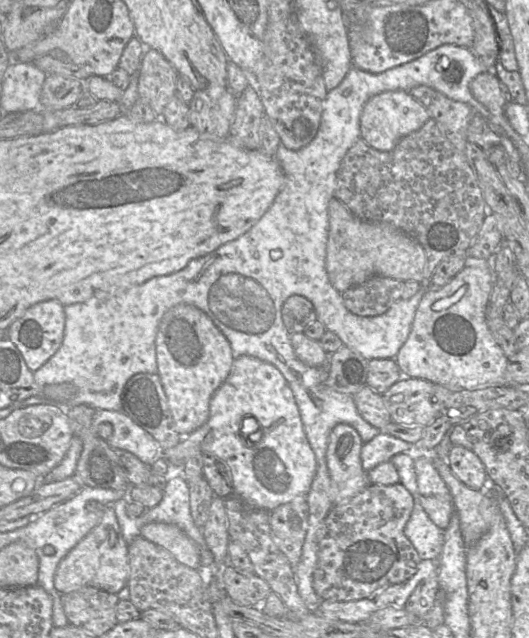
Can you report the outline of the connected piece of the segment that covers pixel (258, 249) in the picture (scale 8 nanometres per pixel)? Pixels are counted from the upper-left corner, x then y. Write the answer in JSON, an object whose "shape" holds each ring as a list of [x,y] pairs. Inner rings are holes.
{"shape":[[[443,44],[443,45],[435,48],[435,49],[427,52],[426,54],[422,55],[421,57],[419,57],[417,59],[414,59],[410,62],[396,66],[394,68],[388,69],[382,73],[370,73],[370,72],[361,70],[355,66],[352,66],[349,69],[346,76],[344,77],[344,79],[341,81],[341,83],[337,87],[332,89],[331,91],[328,91],[327,96],[323,102],[323,111],[322,111],[322,115],[321,115],[320,126],[319,126],[319,129],[317,131],[315,138],[305,147],[303,147],[299,150],[295,150],[295,151],[289,150],[289,149],[285,148],[283,144],[279,143],[278,149],[277,149],[277,152],[276,152],[276,155],[274,156],[274,158],[278,162],[278,164],[279,164],[279,166],[283,172],[283,175],[284,175],[283,187],[281,188],[280,192],[276,196],[276,198],[275,198],[274,202],[272,203],[272,205],[270,206],[270,208],[266,211],[266,213],[259,219],[259,221],[249,231],[247,231],[245,234],[243,234],[239,238],[223,244],[222,246],[220,246],[218,249],[214,250],[213,252],[211,252],[211,253],[209,253],[203,257],[199,257],[199,258],[196,258],[196,259],[190,261],[189,264],[184,269],[182,269],[178,272],[175,272],[175,273],[172,273],[169,275],[154,277],[154,278],[146,281],[145,283],[143,283],[141,285],[131,287],[131,288],[129,288],[125,291],[122,291],[122,292],[117,292],[116,294],[111,295],[110,297],[97,297],[97,298],[92,298],[92,299],[87,300],[87,301],[82,302],[82,303],[64,305],[65,332],[64,332],[63,342],[60,346],[60,348],[57,350],[57,352],[44,365],[42,365],[38,370],[33,372],[34,380],[39,385],[69,384],[75,388],[75,395],[69,401],[59,404],[59,406],[61,406],[61,407],[63,406],[67,409],[70,406],[84,404],[84,405],[88,405],[88,406],[94,408],[96,410],[110,410],[110,411],[122,412],[122,393],[123,393],[124,387],[125,387],[126,383],[128,382],[128,380],[131,377],[133,377],[134,375],[140,374],[140,373],[157,374],[158,366],[157,366],[157,358],[156,358],[156,338],[157,338],[158,329],[159,329],[160,323],[161,323],[162,318],[164,317],[165,313],[168,310],[170,310],[172,307],[179,305],[179,304],[193,305],[193,306],[199,308],[200,310],[204,311],[210,317],[210,319],[213,321],[213,323],[219,328],[219,330],[224,334],[224,336],[227,338],[235,356],[251,356],[251,357],[258,358],[262,361],[265,361],[265,362],[268,362],[268,363],[274,365],[283,374],[283,376],[287,380],[287,382],[288,382],[288,384],[289,384],[289,386],[293,392],[295,401],[297,403],[297,406],[298,406],[298,409],[300,412],[304,431],[306,433],[306,436],[308,438],[310,446],[311,446],[312,450],[314,451],[314,454],[316,456],[316,461],[317,461],[316,475],[315,475],[314,480],[311,484],[310,490],[309,490],[308,494],[306,495],[308,507],[309,507],[308,528],[307,528],[304,544],[302,547],[301,557],[300,557],[300,560],[299,560],[298,565],[297,565],[296,570],[295,570],[295,577],[296,577],[298,592],[299,592],[302,600],[304,601],[304,603],[311,610],[317,610],[319,604],[322,601],[320,599],[320,597],[316,594],[316,592],[313,588],[313,575],[314,575],[314,571],[315,571],[316,563],[317,563],[317,559],[318,559],[318,542],[319,542],[320,529],[322,528],[322,524],[323,524],[327,514],[329,513],[331,508],[334,506],[334,486],[333,486],[333,481],[331,479],[330,472],[328,469],[326,453],[327,453],[327,446],[328,446],[328,442],[329,442],[330,433],[331,433],[332,429],[337,424],[346,423],[348,425],[351,425],[360,435],[362,441],[364,442],[364,444],[361,448],[361,461],[362,461],[363,469],[366,472],[372,470],[374,467],[376,467],[380,463],[392,461],[392,463],[395,465],[395,467],[398,471],[398,474],[400,477],[400,483],[411,493],[411,495],[413,496],[413,499],[414,499],[413,510],[412,510],[410,518],[407,521],[406,526],[405,526],[405,535],[409,539],[409,541],[412,543],[414,548],[416,549],[416,551],[417,551],[417,553],[418,553],[418,555],[422,561],[419,563],[416,573],[403,584],[402,588],[399,591],[399,596],[395,600],[393,606],[404,608],[406,601],[408,600],[408,598],[410,597],[410,595],[412,594],[412,592],[414,591],[416,586],[421,581],[428,578],[431,574],[437,573],[437,575],[438,575],[437,558],[440,556],[440,554],[442,552],[443,545],[444,545],[444,533],[443,533],[442,529],[437,528],[436,525],[431,521],[431,519],[429,518],[429,516],[426,514],[423,507],[421,506],[421,503],[419,500],[419,492],[418,492],[417,477],[416,477],[414,462],[415,462],[417,455],[426,454],[426,452],[423,450],[423,448],[419,444],[411,444],[409,442],[405,442],[405,441],[403,441],[399,438],[396,438],[396,437],[394,437],[394,436],[392,436],[386,432],[383,432],[383,431],[379,430],[378,428],[369,424],[367,421],[365,421],[362,418],[362,416],[358,412],[357,406],[354,402],[354,398],[352,395],[336,392],[326,385],[326,379],[328,377],[327,367],[311,367],[311,366],[308,366],[305,363],[303,363],[297,357],[297,355],[295,354],[295,351],[293,349],[292,342],[291,342],[291,335],[292,334],[290,334],[288,332],[288,330],[286,329],[286,327],[283,323],[283,320],[282,320],[282,315],[281,315],[282,306],[283,306],[284,302],[292,295],[303,296],[313,304],[316,315],[317,315],[317,321],[320,321],[325,326],[326,330],[336,334],[342,340],[344,346],[350,348],[353,351],[358,352],[367,360],[383,359],[383,358],[395,359],[397,353],[399,352],[402,345],[406,342],[406,340],[410,334],[413,320],[415,317],[415,312],[417,310],[417,307],[418,307],[422,297],[429,290],[429,286],[428,286],[427,282],[421,282],[421,289],[413,297],[411,297],[408,300],[404,300],[404,299],[398,300],[396,303],[394,303],[389,308],[389,310],[387,310],[384,314],[381,314],[378,316],[358,316],[356,314],[351,313],[345,307],[343,299],[342,299],[342,294],[339,293],[331,285],[329,278],[328,278],[328,275],[327,275],[327,271],[326,271],[326,249],[327,249],[327,242],[328,242],[328,237],[329,237],[328,206],[329,206],[330,200],[333,197],[335,197],[337,172],[340,168],[340,163],[341,163],[342,159],[344,158],[345,154],[347,153],[347,151],[354,145],[355,142],[357,142],[361,138],[361,136],[360,136],[360,116],[361,116],[361,113],[362,113],[362,110],[363,110],[365,103],[371,97],[373,97],[377,94],[380,94],[382,92],[386,92],[386,91],[401,90],[401,91],[410,92],[410,90],[412,88],[420,86],[420,85],[425,85],[425,86],[431,87],[432,89],[442,93],[443,95],[445,95],[449,99],[466,103],[466,104],[472,106],[473,108],[475,108],[486,119],[486,121],[488,122],[488,125],[489,125],[489,129],[491,131],[497,133],[501,137],[501,141],[502,141],[502,138],[506,137],[506,135],[504,135],[504,129],[501,126],[496,126],[495,124],[492,124],[490,122],[490,112],[482,103],[480,103],[479,101],[477,101],[475,99],[475,97],[473,96],[473,94],[471,92],[471,88],[470,88],[471,82],[474,80],[474,78],[477,75],[479,75],[480,73],[487,72],[487,71],[489,71],[489,69],[485,65],[483,65],[474,56],[473,52],[469,48],[460,47],[460,46],[456,46],[456,45],[452,45],[452,44]],[[272,250],[281,251],[281,253],[282,253],[281,257],[278,258],[277,260],[273,260],[271,258],[271,255],[270,255]]]}

